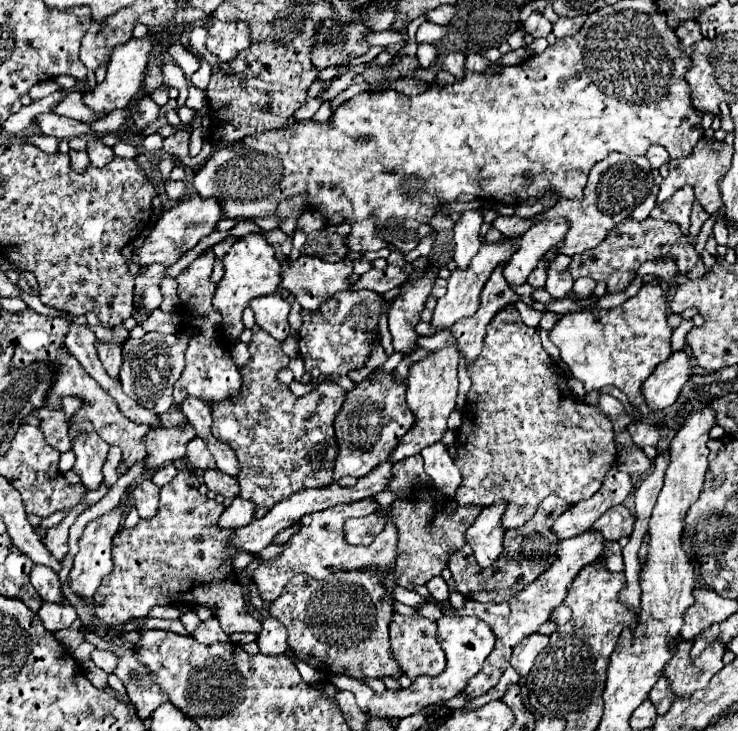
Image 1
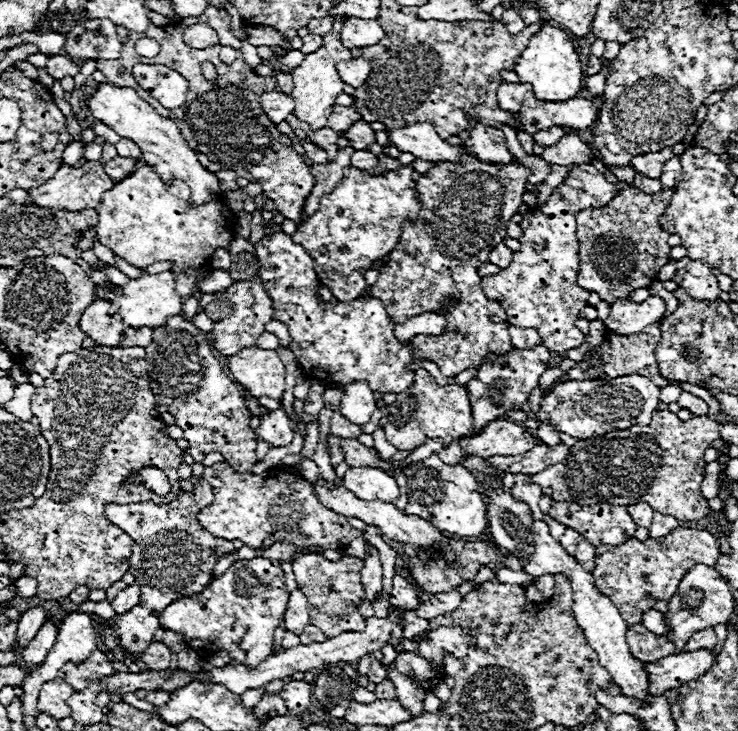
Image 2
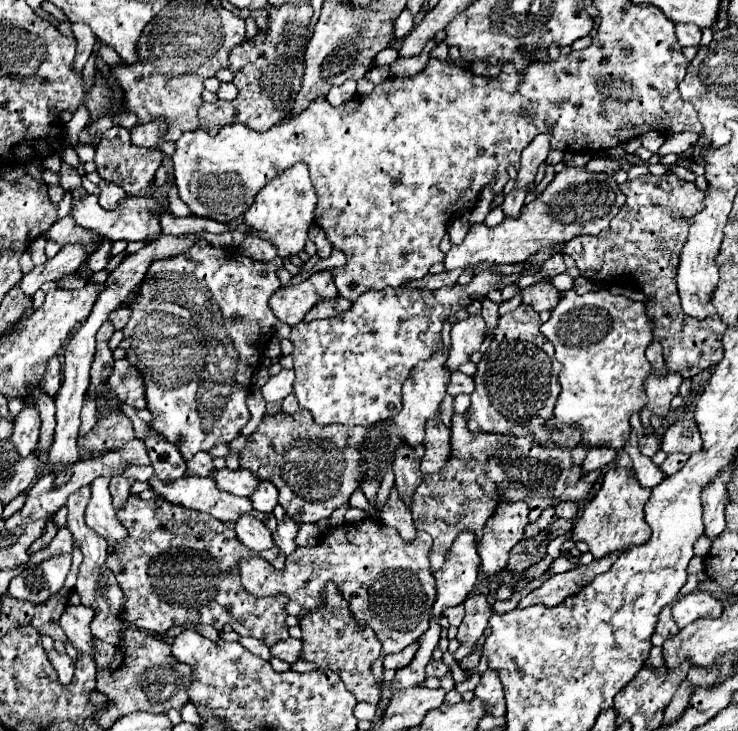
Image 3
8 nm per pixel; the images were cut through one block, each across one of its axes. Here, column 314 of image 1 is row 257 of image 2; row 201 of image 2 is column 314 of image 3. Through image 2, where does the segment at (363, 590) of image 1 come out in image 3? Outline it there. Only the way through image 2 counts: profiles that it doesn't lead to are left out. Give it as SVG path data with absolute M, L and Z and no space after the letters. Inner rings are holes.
M328 584L324 594L328 598L326 610L312 610L312 612L304 612L300 616L304 650L302 650L300 658L292 664L292 670L296 670L296 672L308 672L308 670L336 672L342 678L344 686L356 696L358 702L378 704L380 688L372 674L372 664L380 658L382 644L368 626L356 624L352 614L348 612L348 604L344 604L344 600L338 594L334 584Z

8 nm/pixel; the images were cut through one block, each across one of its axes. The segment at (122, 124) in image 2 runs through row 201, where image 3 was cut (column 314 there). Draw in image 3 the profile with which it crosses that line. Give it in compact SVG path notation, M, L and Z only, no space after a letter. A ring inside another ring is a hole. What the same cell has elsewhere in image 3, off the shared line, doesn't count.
M294 164L288 168L288 172L280 172L280 176L272 178L258 194L244 214L244 222L260 232L260 238L272 242L278 248L280 258L288 258L292 254L298 254L308 238L308 228L312 224L312 212L316 210L316 192L310 184L308 166L306 164Z

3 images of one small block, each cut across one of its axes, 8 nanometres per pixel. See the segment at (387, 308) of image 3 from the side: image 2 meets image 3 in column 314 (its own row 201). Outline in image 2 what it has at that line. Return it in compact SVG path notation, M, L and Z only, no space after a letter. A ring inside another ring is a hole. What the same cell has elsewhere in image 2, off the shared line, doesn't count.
M354 166L344 168L340 184L336 184L328 196L320 198L318 212L302 222L292 234L292 240L296 240L308 256L312 256L320 284L328 286L336 300L356 300L368 288L364 274L370 264L392 252L392 248L400 242L406 220L416 220L422 202L410 174L410 166L376 176Z

